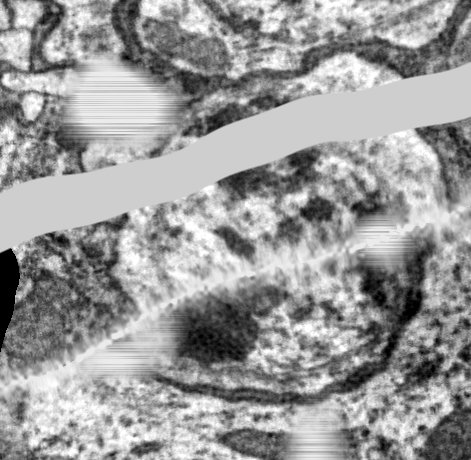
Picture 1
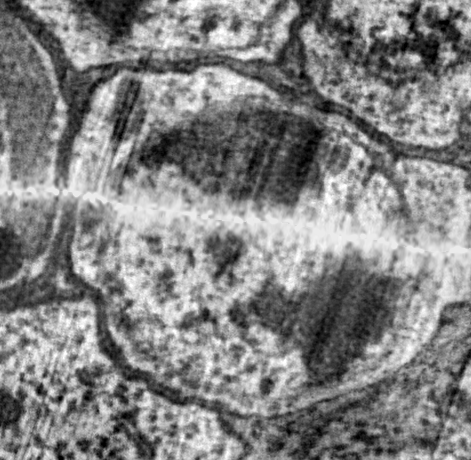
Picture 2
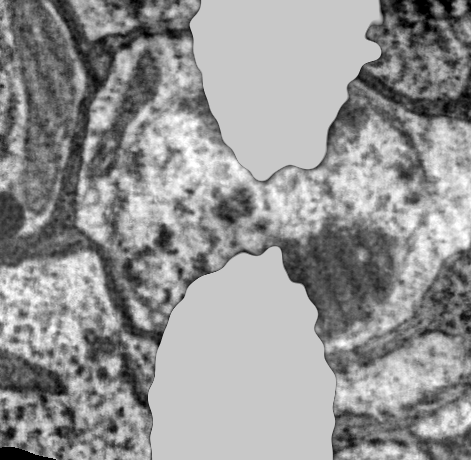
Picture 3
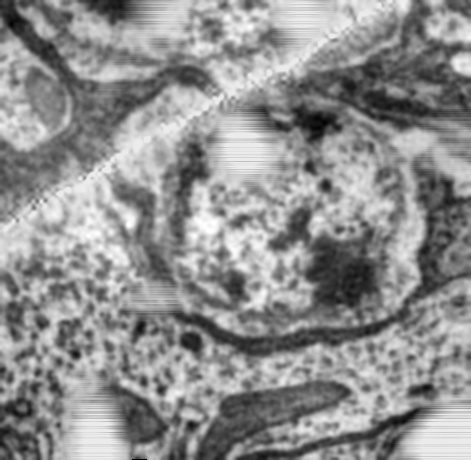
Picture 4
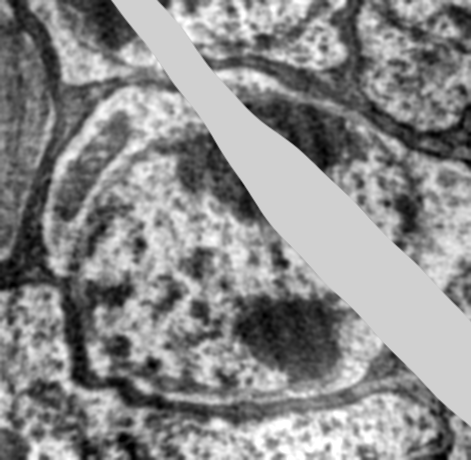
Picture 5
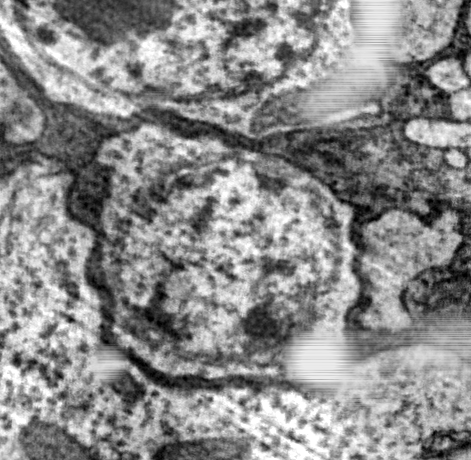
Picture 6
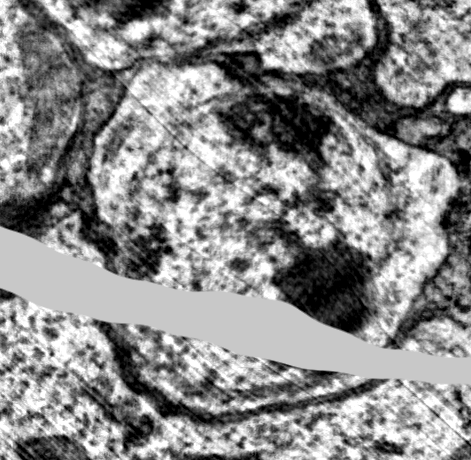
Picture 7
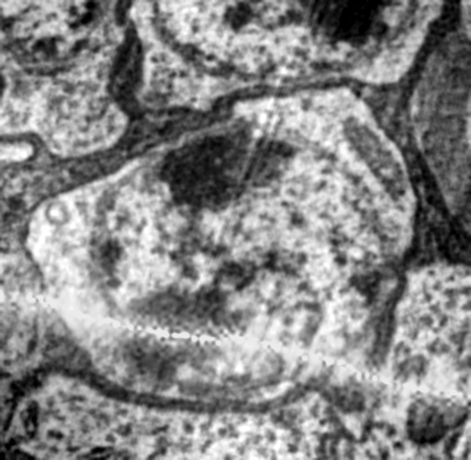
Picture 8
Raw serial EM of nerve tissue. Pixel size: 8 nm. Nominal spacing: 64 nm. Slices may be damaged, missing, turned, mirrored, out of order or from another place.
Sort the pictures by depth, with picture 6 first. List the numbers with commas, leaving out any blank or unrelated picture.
6, 4, 1, 7, 8, 5, 3, 2

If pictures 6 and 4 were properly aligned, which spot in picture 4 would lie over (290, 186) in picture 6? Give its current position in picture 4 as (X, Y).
(337, 129)

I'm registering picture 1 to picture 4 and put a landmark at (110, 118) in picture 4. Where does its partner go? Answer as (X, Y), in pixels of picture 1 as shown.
(425, 132)

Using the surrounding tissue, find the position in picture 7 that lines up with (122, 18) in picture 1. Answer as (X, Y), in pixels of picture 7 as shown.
(398, 34)

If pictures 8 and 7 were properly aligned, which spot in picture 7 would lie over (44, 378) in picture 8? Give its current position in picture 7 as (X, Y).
(450, 342)

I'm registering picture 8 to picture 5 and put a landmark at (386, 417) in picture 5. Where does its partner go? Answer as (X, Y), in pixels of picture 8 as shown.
(73, 416)

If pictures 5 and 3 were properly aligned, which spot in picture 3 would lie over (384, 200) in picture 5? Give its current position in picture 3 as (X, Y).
(378, 173)

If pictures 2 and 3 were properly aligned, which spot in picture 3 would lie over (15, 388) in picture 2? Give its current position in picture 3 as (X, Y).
(19, 350)

